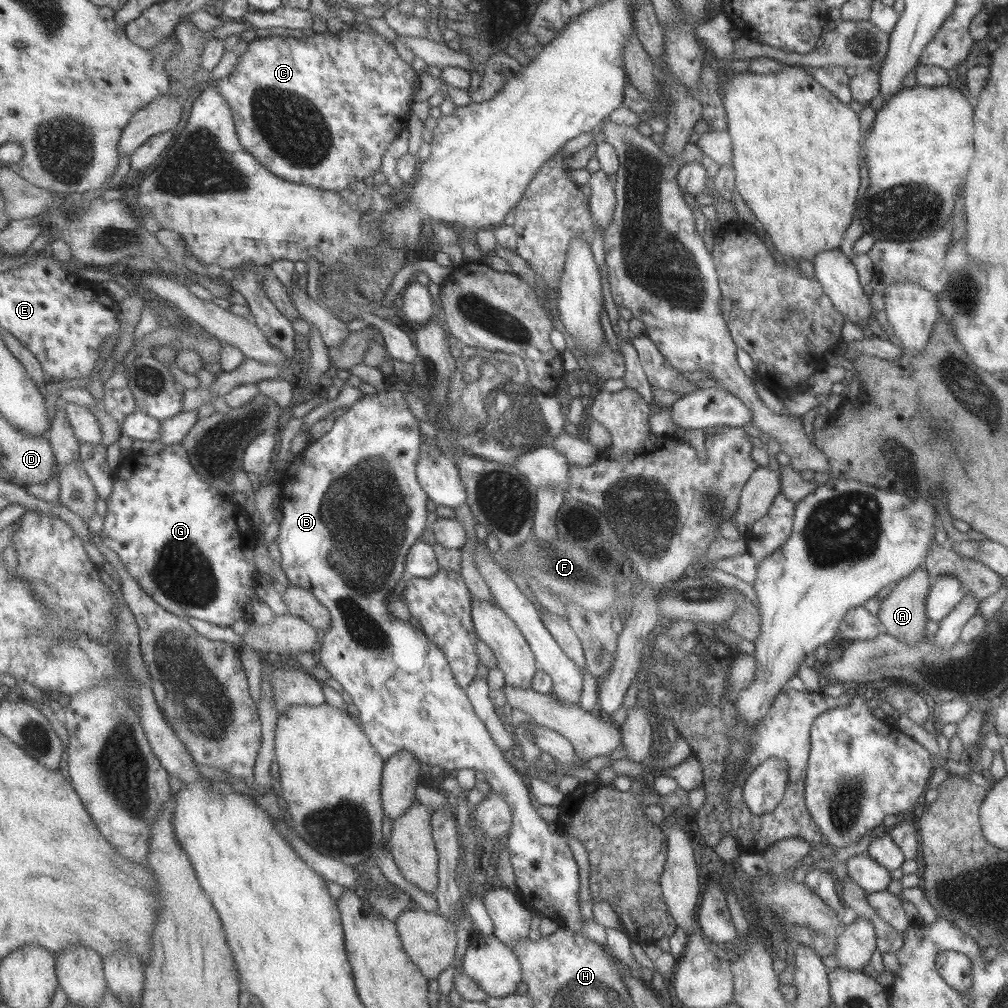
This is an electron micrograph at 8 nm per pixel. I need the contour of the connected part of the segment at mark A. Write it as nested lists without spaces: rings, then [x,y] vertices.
[[[921,565],[905,578],[898,580],[890,593],[881,599],[876,617],[880,620],[882,631],[903,644],[918,644],[920,640],[924,640],[923,630],[928,620],[924,606],[932,583],[931,576]]]

